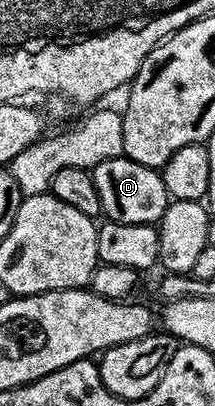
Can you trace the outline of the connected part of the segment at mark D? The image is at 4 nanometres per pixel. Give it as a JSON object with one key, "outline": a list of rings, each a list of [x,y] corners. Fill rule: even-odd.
{"outline":[[[123,155],[103,160],[93,168],[95,192],[99,197],[102,214],[116,223],[133,225],[155,225],[163,218],[172,197],[165,189],[162,170],[146,167]]]}

